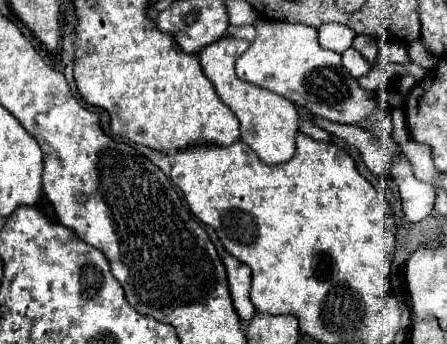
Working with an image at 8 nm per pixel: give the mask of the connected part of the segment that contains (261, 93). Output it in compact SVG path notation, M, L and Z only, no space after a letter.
M222 38L222 40L206 46L198 54L198 58L200 58L200 64L204 68L204 74L214 84L218 98L226 106L230 106L230 110L238 116L240 130L242 130L242 142L246 142L258 154L258 158L262 162L282 164L282 162L288 162L296 150L296 134L300 132L298 112L290 100L282 98L270 90L246 84L236 76L234 62L240 54L246 52L248 46L250 46L250 42L244 42L244 40Z

